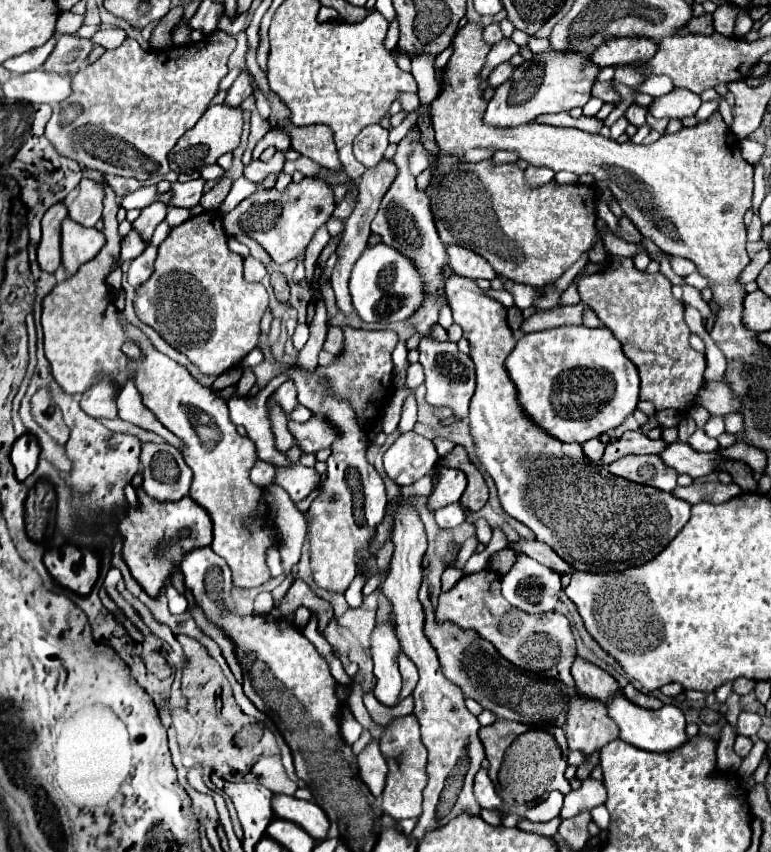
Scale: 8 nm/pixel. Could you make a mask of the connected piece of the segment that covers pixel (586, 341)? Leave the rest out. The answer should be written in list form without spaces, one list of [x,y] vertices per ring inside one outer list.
[[[559,326],[541,332],[523,334],[517,340],[515,350],[509,354],[507,372],[517,386],[519,402],[523,410],[543,430],[553,434],[561,442],[587,442],[617,428],[625,422],[639,402],[639,372],[637,366],[623,354],[621,342],[605,326]]]

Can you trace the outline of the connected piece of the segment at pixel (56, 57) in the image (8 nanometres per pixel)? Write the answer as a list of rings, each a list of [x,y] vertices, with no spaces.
[[[63,34],[57,38],[57,46],[43,68],[49,72],[73,74],[89,58],[91,50],[93,42],[89,38],[81,38],[77,34]]]

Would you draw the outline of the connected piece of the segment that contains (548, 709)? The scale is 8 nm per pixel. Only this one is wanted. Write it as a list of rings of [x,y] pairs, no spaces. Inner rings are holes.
[[[427,584],[419,590],[419,602],[425,608],[425,634],[433,648],[437,650],[441,670],[445,678],[457,684],[465,698],[477,700],[485,710],[491,710],[501,720],[513,720],[529,726],[563,726],[565,714],[569,708],[569,692],[565,690],[563,682],[555,678],[537,676],[533,672],[525,672],[505,660],[497,648],[481,638],[475,630],[463,630],[453,622],[437,622],[435,608],[427,596]]]

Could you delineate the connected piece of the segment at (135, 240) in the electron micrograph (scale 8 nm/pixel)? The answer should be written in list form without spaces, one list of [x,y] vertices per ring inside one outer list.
[[[131,230],[131,232],[123,238],[123,242],[121,242],[121,262],[123,262],[123,260],[137,258],[147,246],[149,246],[149,242],[145,242],[139,232]]]

